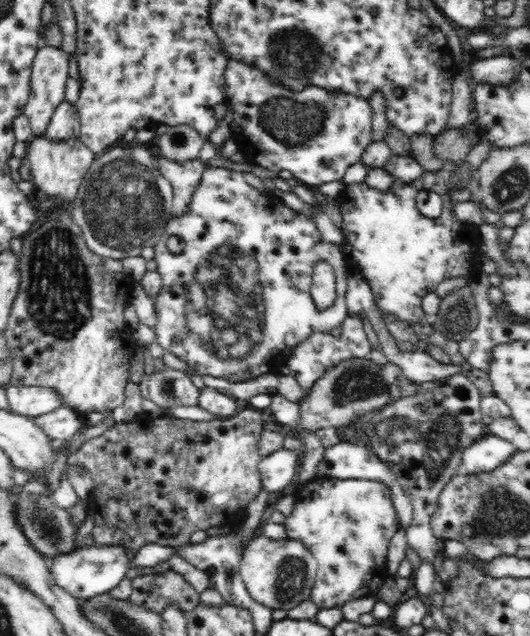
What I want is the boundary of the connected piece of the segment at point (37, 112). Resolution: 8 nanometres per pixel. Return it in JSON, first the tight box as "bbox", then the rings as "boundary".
{"bbox":[24,45,69,135],"boundary":[[[41,45],[32,64],[31,92],[24,106],[24,114],[29,120],[33,135],[43,135],[46,132],[53,111],[65,101],[66,81],[69,77],[69,57],[60,47]]]}

